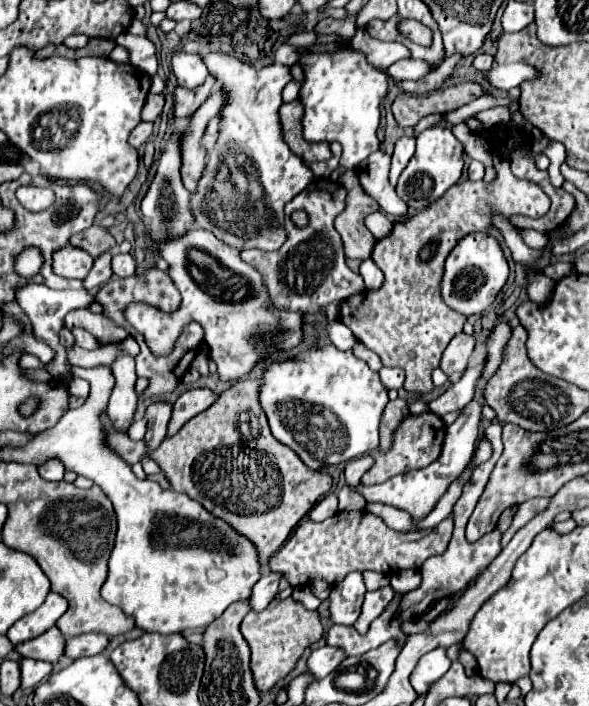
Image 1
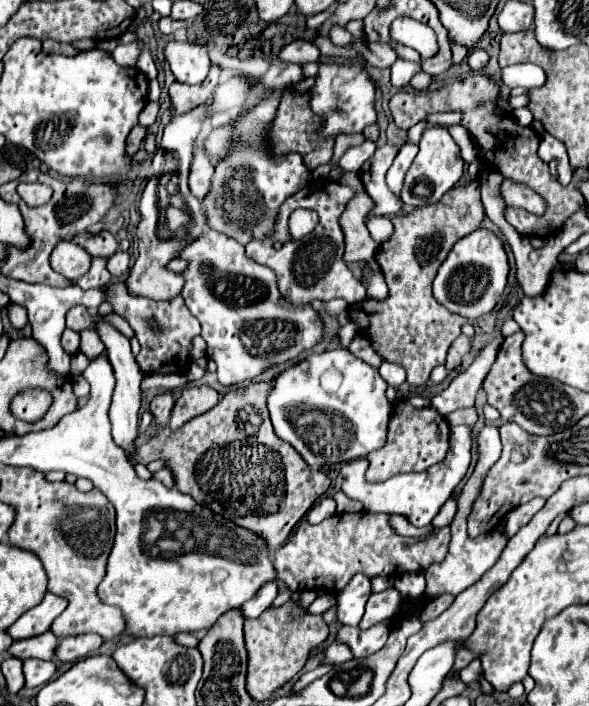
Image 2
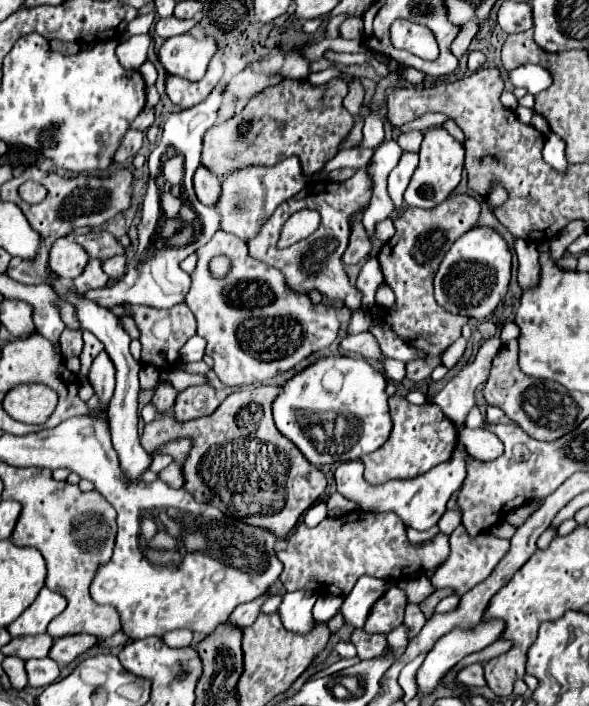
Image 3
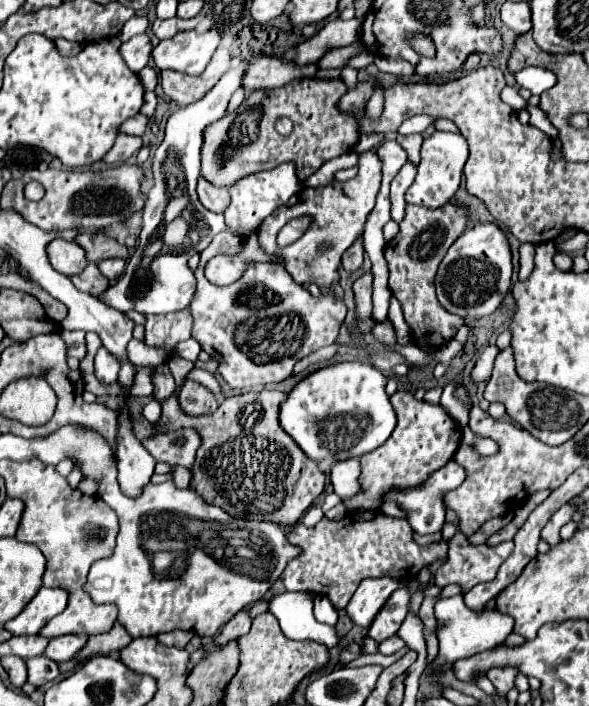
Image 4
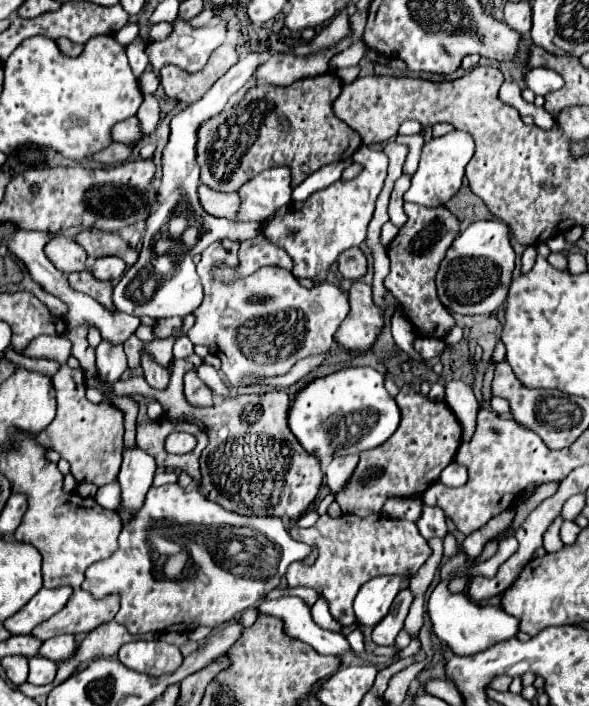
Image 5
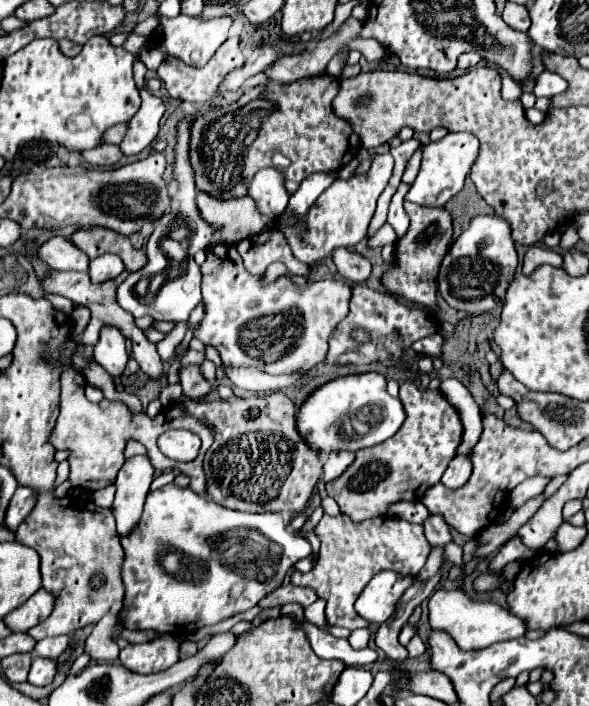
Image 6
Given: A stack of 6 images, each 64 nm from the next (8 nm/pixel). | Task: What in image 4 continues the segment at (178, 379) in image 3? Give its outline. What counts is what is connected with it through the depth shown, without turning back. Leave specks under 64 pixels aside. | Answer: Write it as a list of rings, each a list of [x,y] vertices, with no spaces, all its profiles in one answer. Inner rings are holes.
[[[195,368],[186,376],[186,380],[193,380],[207,387],[212,393],[220,392],[221,388],[214,375],[203,369]]]

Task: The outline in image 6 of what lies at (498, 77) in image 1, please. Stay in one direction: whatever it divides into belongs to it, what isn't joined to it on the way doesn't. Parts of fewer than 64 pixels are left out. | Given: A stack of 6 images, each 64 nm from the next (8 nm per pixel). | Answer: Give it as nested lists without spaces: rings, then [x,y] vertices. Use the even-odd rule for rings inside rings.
[[[542,72],[538,78],[536,78],[536,88],[534,88],[534,94],[536,96],[546,96],[546,98],[552,98],[552,96],[558,96],[562,92],[566,92],[568,88],[568,82],[554,74],[554,72]]]

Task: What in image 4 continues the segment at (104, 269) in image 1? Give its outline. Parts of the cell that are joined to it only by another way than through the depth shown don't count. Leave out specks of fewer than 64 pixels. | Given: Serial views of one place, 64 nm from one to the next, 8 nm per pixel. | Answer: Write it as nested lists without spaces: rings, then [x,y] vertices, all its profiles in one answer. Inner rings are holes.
[[[96,264],[86,266],[80,274],[72,276],[70,280],[74,282],[74,286],[76,286],[78,290],[88,292],[88,294],[92,294],[92,296],[100,296],[100,294],[104,294],[104,292],[108,290],[108,286],[110,286],[108,278],[104,278],[104,276],[100,274],[100,270],[96,268]]]

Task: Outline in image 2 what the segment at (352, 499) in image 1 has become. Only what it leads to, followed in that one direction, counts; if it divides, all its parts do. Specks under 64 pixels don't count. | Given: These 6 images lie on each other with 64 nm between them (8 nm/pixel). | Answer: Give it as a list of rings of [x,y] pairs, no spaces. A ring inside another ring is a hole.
[[[342,492],[334,494],[334,502],[336,502],[338,512],[358,512],[360,510],[360,502],[346,498]]]

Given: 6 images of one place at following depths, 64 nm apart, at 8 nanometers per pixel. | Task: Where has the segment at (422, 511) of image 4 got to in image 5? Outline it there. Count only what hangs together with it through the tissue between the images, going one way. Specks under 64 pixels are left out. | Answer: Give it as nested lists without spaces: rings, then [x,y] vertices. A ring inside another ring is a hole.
[[[451,462],[448,468],[444,468],[444,472],[440,476],[440,482],[446,484],[446,486],[452,486],[452,488],[462,486],[467,480],[467,469],[464,466],[460,466],[460,464],[456,464],[456,462]],[[424,506],[422,518],[416,522],[416,526],[420,528],[420,534],[426,538],[444,538],[448,534],[446,518],[444,512],[440,512],[440,508]]]

